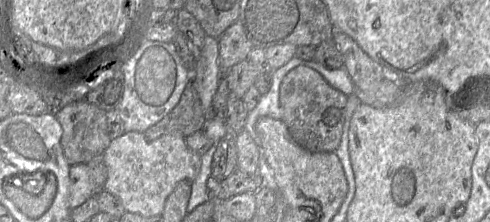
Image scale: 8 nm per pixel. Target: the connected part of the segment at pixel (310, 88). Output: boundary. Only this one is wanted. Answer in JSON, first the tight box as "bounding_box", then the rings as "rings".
{"bounding_box":[279,66,348,153],"rings":[[[297,66],[282,79],[279,91],[282,120],[293,140],[313,153],[335,153],[340,145],[348,96],[333,88],[317,71]]]}

